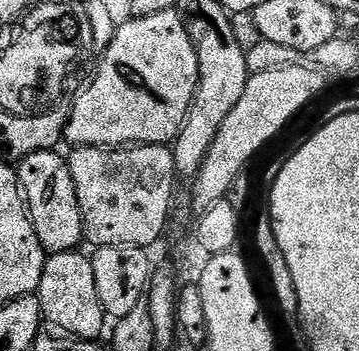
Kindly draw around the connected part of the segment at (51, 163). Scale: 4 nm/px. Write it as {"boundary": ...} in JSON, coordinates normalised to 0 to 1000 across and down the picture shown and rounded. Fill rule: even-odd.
{"boundary":[[[162,427],[117,430],[70,447],[47,470],[53,530],[64,538],[86,638],[134,726],[212,712],[234,689],[226,584],[192,493],[184,450]]]}

